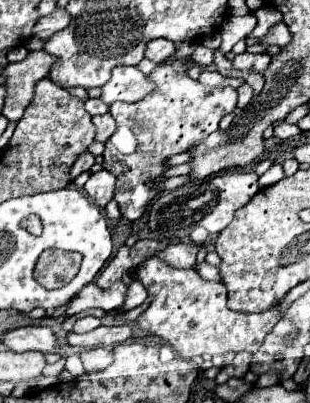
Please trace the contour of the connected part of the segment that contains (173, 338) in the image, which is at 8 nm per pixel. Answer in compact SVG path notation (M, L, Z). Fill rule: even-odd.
M150 257L136 267L138 281L154 297L150 307L138 317L138 327L164 339L184 359L200 357L204 353L218 355L228 351L256 353L264 337L282 317L278 305L266 313L232 311L226 305L226 287L216 281L204 281L194 269L174 269L164 261Z

